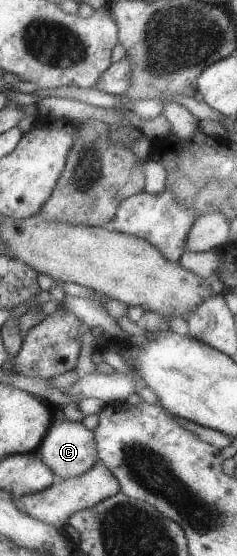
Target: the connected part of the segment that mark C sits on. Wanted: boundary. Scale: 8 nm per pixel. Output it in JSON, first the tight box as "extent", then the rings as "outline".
{"extent":[36,420,97,480],"outline":[[[56,420],[51,422],[50,428],[40,441],[36,453],[59,480],[82,476],[84,472],[88,472],[88,469],[92,468],[93,464],[96,464],[97,457],[92,431],[85,428],[82,423]]]}

